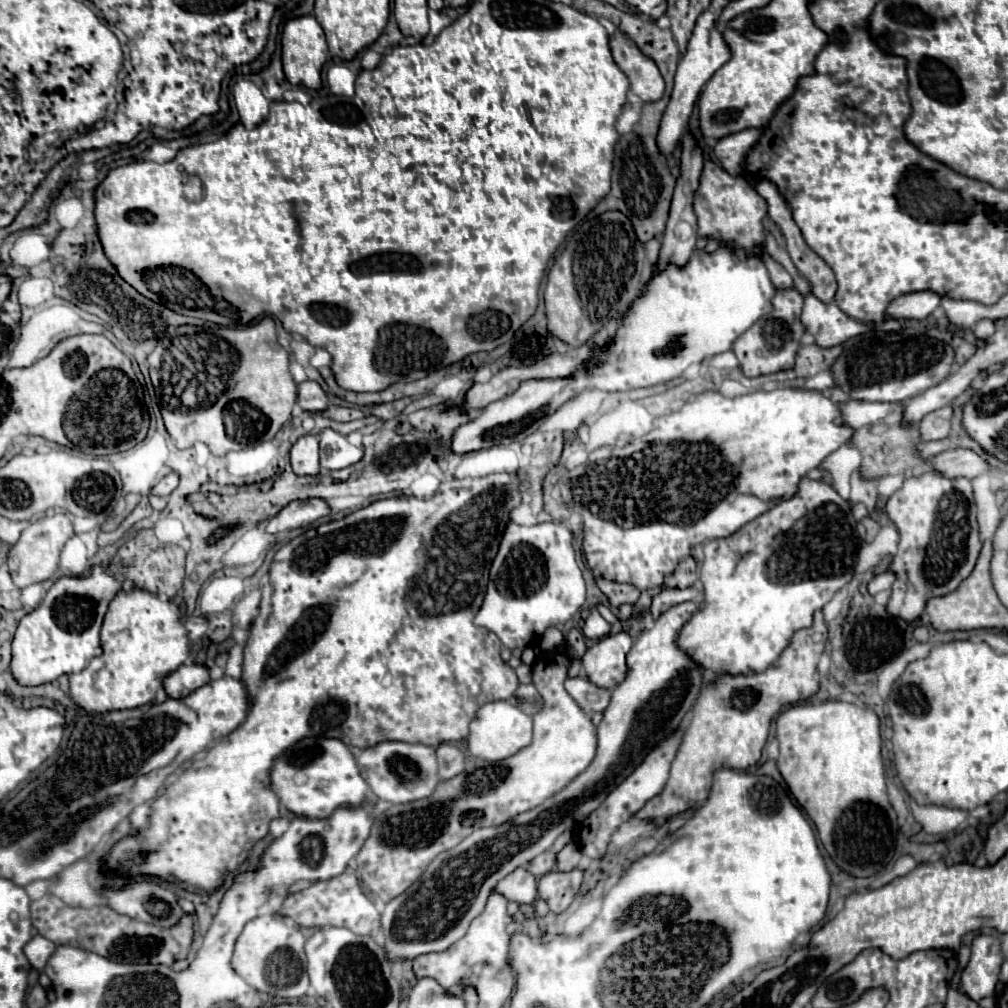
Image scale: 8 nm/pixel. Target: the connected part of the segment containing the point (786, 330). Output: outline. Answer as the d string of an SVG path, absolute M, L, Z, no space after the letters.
M788 288L788 290L778 290L772 304L774 310L768 316L762 316L750 330L740 334L732 346L732 352L736 354L740 368L748 378L794 368L794 356L800 346L800 336L804 334L804 326L800 322L804 298L800 296L798 290Z

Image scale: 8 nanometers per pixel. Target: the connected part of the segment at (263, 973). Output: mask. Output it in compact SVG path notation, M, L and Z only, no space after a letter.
M276 914L258 916L244 926L240 938L236 940L232 968L258 992L284 1000L302 998L310 986L306 974L304 944L306 944L306 936L302 928L290 918L282 918Z

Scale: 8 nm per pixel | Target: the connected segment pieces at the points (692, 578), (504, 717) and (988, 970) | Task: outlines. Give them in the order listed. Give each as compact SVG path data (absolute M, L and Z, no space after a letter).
M688 556L686 560L682 560L678 564L678 568L674 570L674 574L670 578L666 578L666 586L668 588L688 588L698 580L696 576L696 560L692 556Z
M506 700L488 702L470 722L470 736L468 736L468 752L488 762L498 762L510 758L518 750L530 746L532 742L532 718L524 714L520 708L508 704Z
M976 936L972 942L972 956L962 972L958 992L970 996L974 1002L994 996L1000 964L1004 954L1000 952L998 936Z

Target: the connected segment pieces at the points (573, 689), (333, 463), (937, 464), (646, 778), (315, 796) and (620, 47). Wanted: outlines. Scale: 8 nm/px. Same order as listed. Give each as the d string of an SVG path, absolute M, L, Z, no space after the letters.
M580 674L576 678L566 678L566 690L568 694L584 708L584 712L594 714L602 712L610 704L610 690L594 686L586 674Z
M326 428L320 432L320 468L340 470L362 458L362 448L352 446L342 434Z
M968 448L946 450L946 452L938 454L932 464L936 470L940 470L948 478L958 478L958 476L974 478L974 476L980 476L990 470L988 462L984 462L984 458L980 454L976 454L974 450L968 450Z
M678 730L674 736L670 736L670 738L666 738L664 742L660 742L660 744L646 756L646 760L630 774L630 778L626 778L620 786L616 786L616 788L606 796L606 800L602 802L602 806L598 806L598 808L586 818L590 830L584 830L584 824L582 824L582 826L578 828L578 832L576 832L576 842L578 842L580 850L582 850L586 856L590 856L590 858L602 858L604 852L606 852L606 846L608 846L608 842L610 842L610 834L612 834L620 824L628 822L628 820L632 818L632 814L638 812L650 798L654 798L656 794L660 794L660 790L664 788L664 784L666 784L666 780L668 780L670 764L672 764L674 756L676 756L678 746L680 746L680 730Z
M304 738L274 760L270 772L270 790L284 808L304 818L326 818L338 806L358 806L368 796L368 784L362 780L352 750L336 738Z
M618 30L610 34L610 50L616 64L630 80L630 90L644 102L656 102L664 94L664 80L658 66L638 46L632 46L628 38Z

